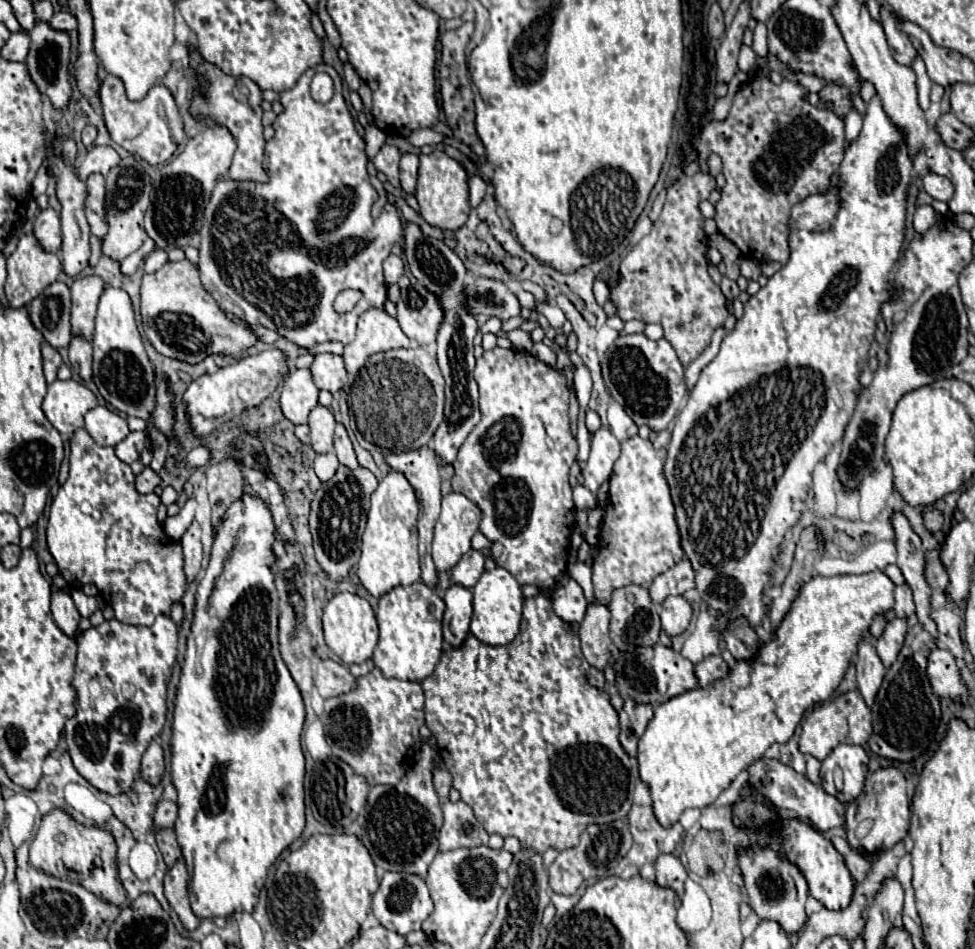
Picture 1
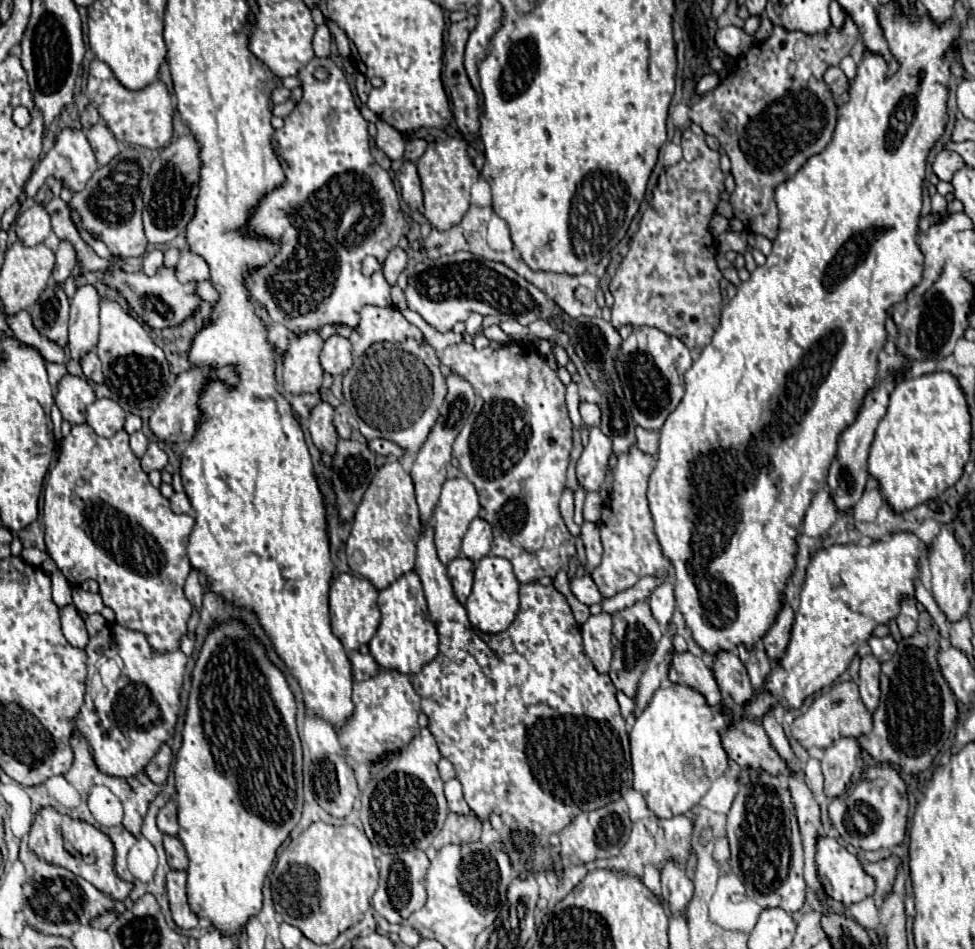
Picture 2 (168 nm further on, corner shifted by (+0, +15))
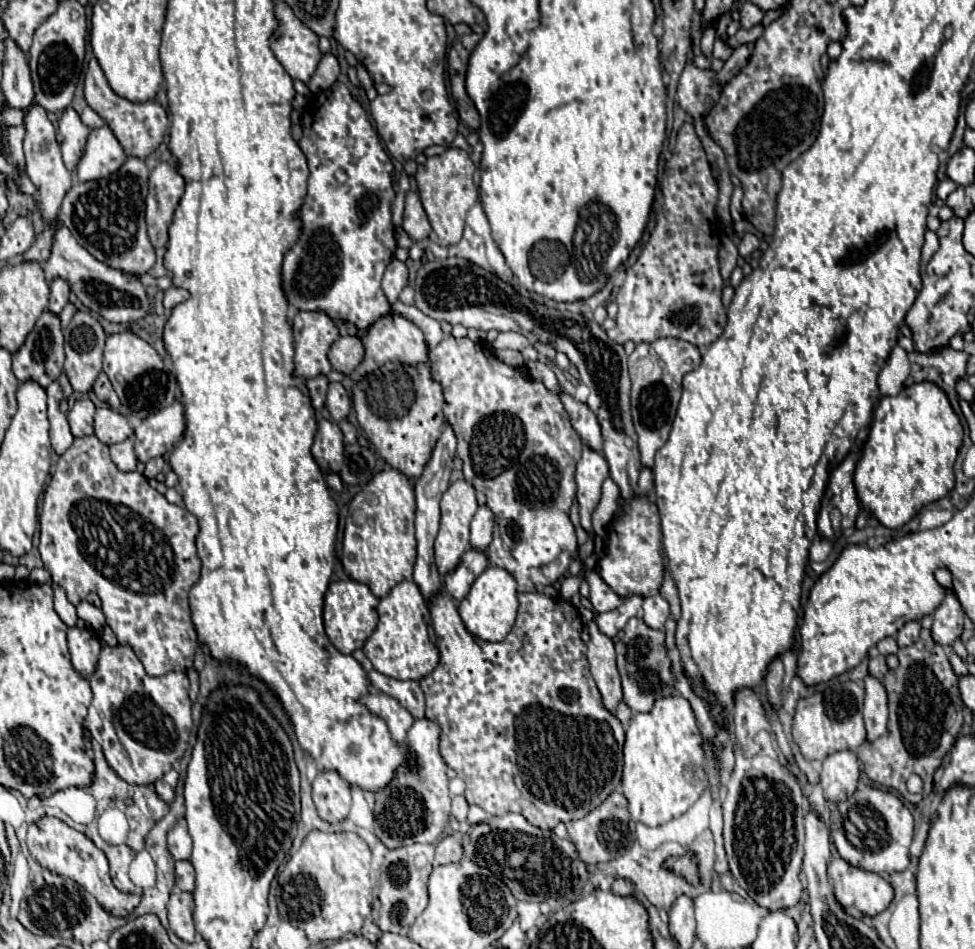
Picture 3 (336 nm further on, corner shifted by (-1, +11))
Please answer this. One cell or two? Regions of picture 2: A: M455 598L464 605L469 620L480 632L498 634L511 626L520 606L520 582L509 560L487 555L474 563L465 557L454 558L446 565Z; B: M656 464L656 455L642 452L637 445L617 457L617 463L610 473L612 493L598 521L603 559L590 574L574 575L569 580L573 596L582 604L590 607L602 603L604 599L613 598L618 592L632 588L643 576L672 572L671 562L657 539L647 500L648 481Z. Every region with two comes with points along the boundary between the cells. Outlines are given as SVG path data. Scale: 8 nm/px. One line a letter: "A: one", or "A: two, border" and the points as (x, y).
A: two, border (474, 563), (471, 591), (464, 605)
B: two, border (590, 574), (596, 587), (603, 599)

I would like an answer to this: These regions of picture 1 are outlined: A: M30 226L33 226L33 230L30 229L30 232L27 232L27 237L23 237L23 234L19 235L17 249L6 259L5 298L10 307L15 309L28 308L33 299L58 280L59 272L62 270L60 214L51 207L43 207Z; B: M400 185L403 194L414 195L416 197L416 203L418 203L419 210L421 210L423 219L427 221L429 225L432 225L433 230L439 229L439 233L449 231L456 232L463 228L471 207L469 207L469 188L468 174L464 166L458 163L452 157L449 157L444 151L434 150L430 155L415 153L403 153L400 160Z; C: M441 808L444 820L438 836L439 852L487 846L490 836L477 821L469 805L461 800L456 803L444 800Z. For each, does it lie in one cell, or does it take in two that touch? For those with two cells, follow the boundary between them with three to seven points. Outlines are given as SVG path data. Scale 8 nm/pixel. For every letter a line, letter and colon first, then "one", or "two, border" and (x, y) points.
A: two, border (30, 231), (35, 240), (46, 251), (60, 256)
B: two, border (418, 155), (419, 162), (414, 194)
C: one

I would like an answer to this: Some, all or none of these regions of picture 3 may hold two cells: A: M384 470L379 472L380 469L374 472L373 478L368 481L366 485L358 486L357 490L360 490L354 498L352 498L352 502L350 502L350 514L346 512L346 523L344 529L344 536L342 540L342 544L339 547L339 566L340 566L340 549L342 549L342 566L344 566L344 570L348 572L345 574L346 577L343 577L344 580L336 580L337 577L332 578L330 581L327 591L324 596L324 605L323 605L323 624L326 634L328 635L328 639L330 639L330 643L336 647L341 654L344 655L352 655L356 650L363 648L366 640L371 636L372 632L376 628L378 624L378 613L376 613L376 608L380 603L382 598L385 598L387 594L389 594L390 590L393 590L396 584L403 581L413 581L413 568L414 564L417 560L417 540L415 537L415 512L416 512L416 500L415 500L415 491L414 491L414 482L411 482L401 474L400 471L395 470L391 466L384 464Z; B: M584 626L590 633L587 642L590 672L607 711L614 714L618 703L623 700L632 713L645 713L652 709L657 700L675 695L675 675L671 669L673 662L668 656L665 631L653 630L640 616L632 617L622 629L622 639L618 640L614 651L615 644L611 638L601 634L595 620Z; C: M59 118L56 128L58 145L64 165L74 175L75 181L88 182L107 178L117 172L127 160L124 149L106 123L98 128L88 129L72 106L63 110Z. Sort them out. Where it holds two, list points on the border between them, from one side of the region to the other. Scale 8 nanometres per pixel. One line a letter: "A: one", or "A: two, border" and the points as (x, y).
A: two, border (345, 577), (361, 581), (380, 599)
B: two, border (615, 651), (614, 657), (623, 699)
C: two, border (90, 129), (81, 155), (74, 166), (73, 173)

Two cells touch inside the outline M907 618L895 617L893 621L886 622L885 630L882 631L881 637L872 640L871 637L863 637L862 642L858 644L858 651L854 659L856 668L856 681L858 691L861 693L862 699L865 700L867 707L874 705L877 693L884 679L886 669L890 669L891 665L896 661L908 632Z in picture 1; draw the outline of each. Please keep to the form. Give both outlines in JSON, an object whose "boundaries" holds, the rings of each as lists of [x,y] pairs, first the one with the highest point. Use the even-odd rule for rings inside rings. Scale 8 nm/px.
{"boundaries":[[[[896,616],[893,621],[886,622],[881,637],[872,642],[886,669],[890,669],[901,652],[901,648],[903,648],[906,633],[908,632],[907,621],[907,618]]],[[[863,637],[862,642],[858,644],[858,651],[854,659],[858,691],[867,707],[874,705],[886,672],[886,667],[877,655],[872,642],[871,637]]]]}

